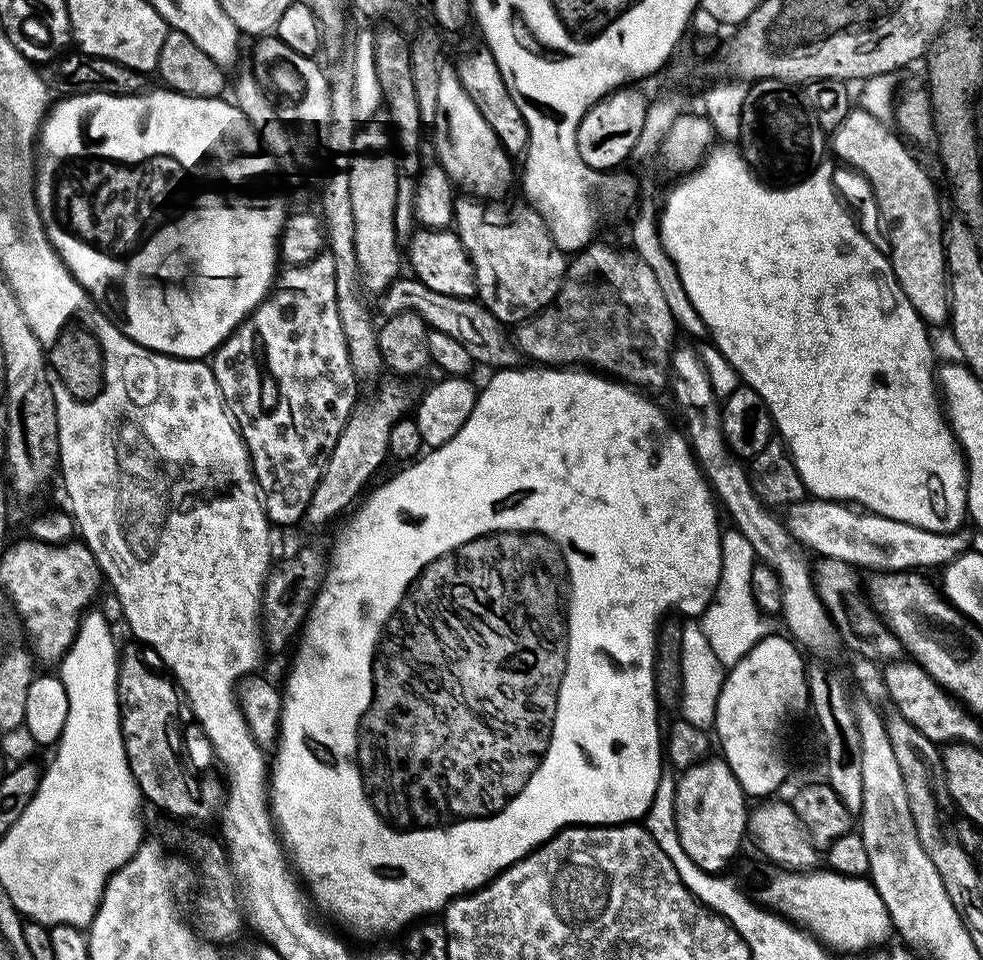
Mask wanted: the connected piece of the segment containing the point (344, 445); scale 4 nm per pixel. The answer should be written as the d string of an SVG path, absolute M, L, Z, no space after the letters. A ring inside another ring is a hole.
M388 379L392 380L379 381L381 384L377 386L372 400L361 399L353 407L352 413L348 416L348 425L338 434L338 442L328 456L328 461L324 463L324 472L320 475L318 486L308 504L307 523L324 524L327 520L334 519L343 508L351 509L357 497L365 491L364 486L368 478L384 460L386 461L390 426L394 426L394 422L405 419L413 411L418 400L417 393L412 393L404 385L407 383L403 379Z

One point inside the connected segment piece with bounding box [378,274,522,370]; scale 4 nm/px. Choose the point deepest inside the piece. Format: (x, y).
(470, 321)

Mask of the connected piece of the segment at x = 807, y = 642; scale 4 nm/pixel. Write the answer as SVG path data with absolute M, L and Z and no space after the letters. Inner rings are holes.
M677 347L670 356L670 388L672 384L672 396L676 399L676 408L680 411L680 416L684 419L683 435L686 437L688 446L692 450L692 455L705 480L708 487L714 493L715 499L718 501L719 507L728 511L728 516L733 520L735 531L742 533L746 538L746 542L750 542L753 553L763 563L769 564L780 576L780 585L783 590L783 606L781 608L781 617L784 616L786 629L789 635L805 649L820 648L822 650L830 650L839 647L840 639L837 634L836 626L831 620L824 608L824 604L817 596L816 588L812 585L812 573L808 571L808 564L799 556L797 551L798 545L789 534L785 521L780 520L776 516L771 516L768 511L752 493L752 487L748 482L748 474L745 465L737 458L733 452L728 449L728 443L724 441L722 434L722 426L720 425L720 409L718 397L712 393L712 383L708 378L708 371L703 362L700 361L699 353L693 348Z

